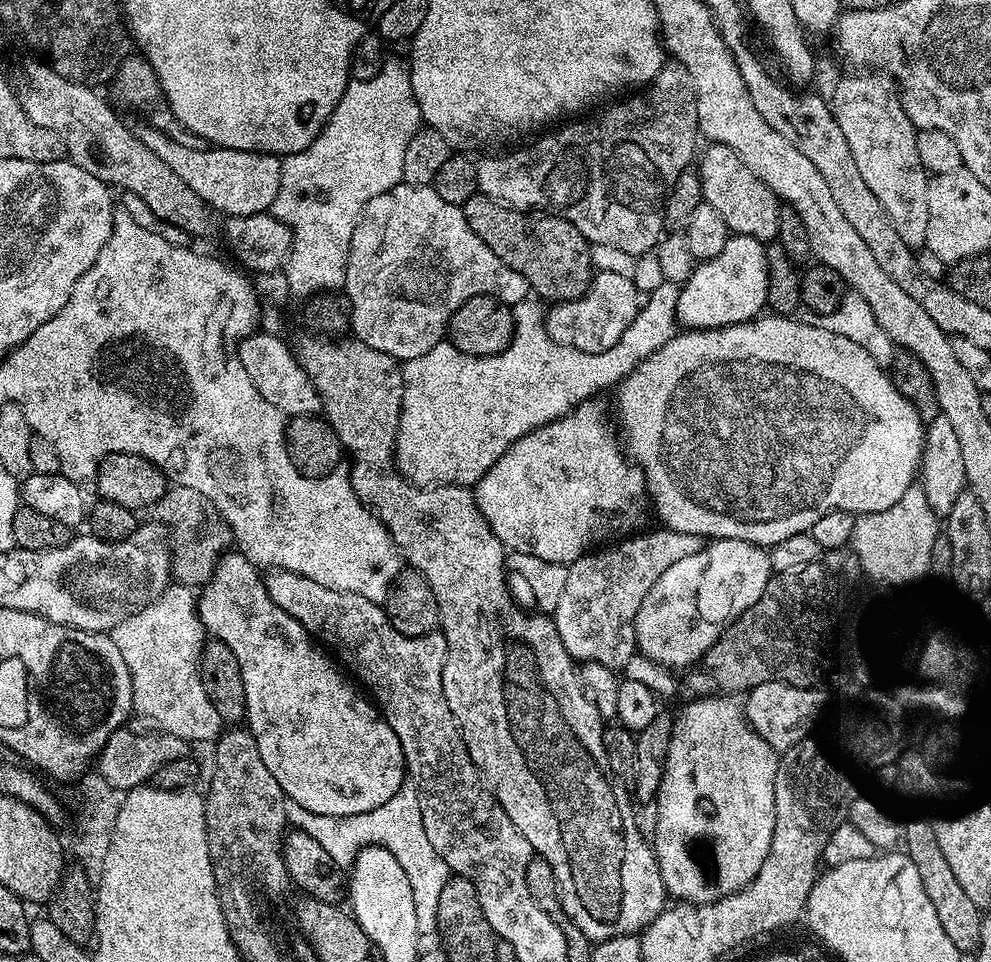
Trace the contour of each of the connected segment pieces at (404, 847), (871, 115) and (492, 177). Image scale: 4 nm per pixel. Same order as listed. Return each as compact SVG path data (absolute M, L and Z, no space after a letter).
M404 783L390 798L390 802L382 802L378 810L370 810L366 814L353 816L314 816L307 817L306 830L332 856L332 863L337 866L351 865L357 851L361 848L375 846L390 850L394 858L398 858L398 866L406 870L406 878L410 878L410 890L414 890L414 918L418 918L418 930L421 937L431 937L436 930L438 918L438 897L442 895L442 886L446 886L450 875L446 862L430 846L430 838L426 838L426 826L422 826L422 810L420 794L416 785Z
M852 70L849 76L844 76L836 84L836 89L830 95L830 107L838 122L838 130L842 130L846 138L846 146L850 146L850 154L854 154L854 163L858 166L858 174L866 186L882 202L882 210L894 222L894 230L898 230L898 238L906 242L913 250L924 248L926 229L930 222L930 198L928 197L929 173L924 171L916 153L917 128L910 122L903 102L900 101L898 85L890 76L875 70Z
M668 62L651 84L629 96L632 96L629 100L589 120L580 120L577 124L565 123L560 126L565 128L557 127L552 130L557 132L549 131L544 134L549 136L541 135L536 138L541 140L525 148L513 147L508 150L513 152L493 155L496 156L493 160L481 159L476 165L479 191L510 208L539 210L544 214L560 216L573 224L588 239L589 245L614 246L635 257L653 251L666 232L664 200L698 152L696 91L684 65Z

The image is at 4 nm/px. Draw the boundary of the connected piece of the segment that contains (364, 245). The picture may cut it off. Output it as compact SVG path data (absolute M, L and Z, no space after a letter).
M403 182L395 184L390 190L378 194L366 202L360 220L354 226L354 234L350 238L350 250L348 251L342 292L349 306L352 307L351 335L355 339L361 340L366 346L374 346L374 350L382 350L382 354L390 354L401 362L418 358L419 355L426 354L433 350L434 346L438 346L440 341L445 339L448 323L454 310L458 310L458 306L462 306L462 302L475 296L492 296L503 303L522 303L527 301L530 296L526 278L522 278L522 274L518 274L518 270L510 270L510 266L506 266L506 262L502 262L498 258L498 254L494 254L494 250L490 250L490 246L486 246L486 242L482 242L482 238L478 238L478 234L474 234L474 230L470 230L461 205L446 202L429 185L414 186Z

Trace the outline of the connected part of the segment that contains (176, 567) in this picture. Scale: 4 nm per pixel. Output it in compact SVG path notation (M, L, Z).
M169 486L166 494L150 509L151 519L168 529L168 542L172 549L172 574L181 585L193 590L207 584L212 577L217 559L233 547L232 531L218 514L214 502L190 486Z

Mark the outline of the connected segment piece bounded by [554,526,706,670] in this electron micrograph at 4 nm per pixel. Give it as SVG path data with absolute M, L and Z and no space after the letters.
M656 526L653 532L648 531L649 530L644 530L639 534L633 534L621 539L619 542L609 543L599 550L585 552L584 555L578 557L573 564L567 565L566 586L562 590L562 599L558 602L558 610L554 614L554 619L556 621L556 629L558 630L558 638L562 638L562 646L566 646L566 650L572 655L573 661L597 663L613 670L623 670L626 662L630 662L630 658L637 655L638 652L636 647L635 622L636 615L638 614L638 606L642 606L642 598L646 598L646 594L650 594L650 586L654 586L654 582L658 582L658 578L662 578L662 574L666 574L666 570L670 566L674 566L674 562L682 562L682 558L690 558L690 554L698 554L698 550L702 550L706 543L705 537L695 536L694 534L682 534L681 532L675 532L663 526Z

